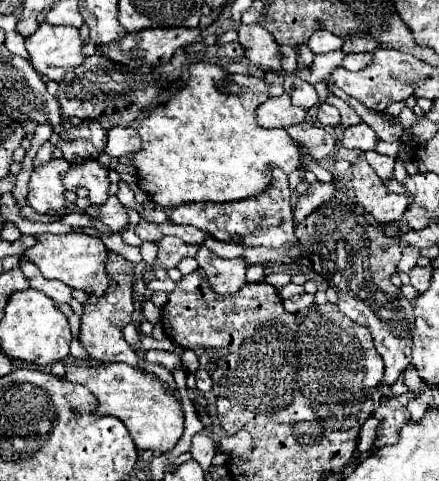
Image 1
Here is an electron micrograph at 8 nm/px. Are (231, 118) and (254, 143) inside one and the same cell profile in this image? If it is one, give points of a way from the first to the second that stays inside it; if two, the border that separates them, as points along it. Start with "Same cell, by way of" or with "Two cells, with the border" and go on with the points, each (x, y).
Same cell, by way of (241, 133)

